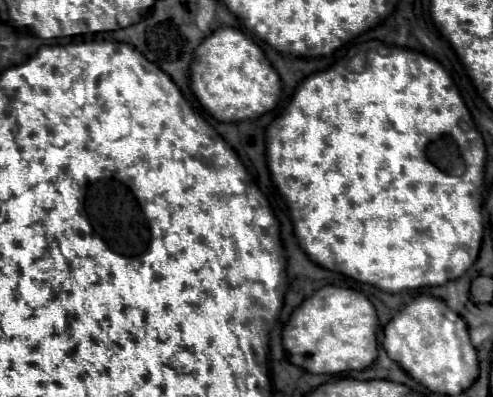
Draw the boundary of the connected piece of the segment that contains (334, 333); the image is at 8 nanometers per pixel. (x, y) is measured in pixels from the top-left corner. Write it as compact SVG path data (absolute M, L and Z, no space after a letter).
M324 286L294 310L282 330L282 342L288 352L288 360L312 374L364 370L378 356L376 326L376 308L364 294L352 288Z

